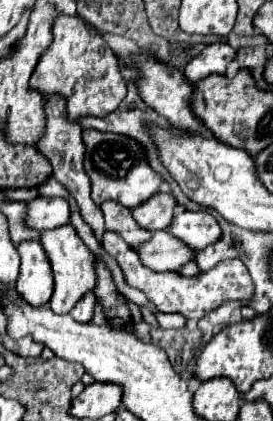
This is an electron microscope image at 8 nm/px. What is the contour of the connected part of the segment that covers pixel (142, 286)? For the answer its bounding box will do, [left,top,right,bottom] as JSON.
[103,231,253,321]

